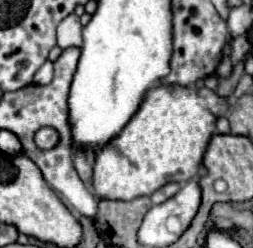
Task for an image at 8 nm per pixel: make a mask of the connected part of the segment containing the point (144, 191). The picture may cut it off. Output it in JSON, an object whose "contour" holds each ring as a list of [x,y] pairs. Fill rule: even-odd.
{"contour":[[[160,84],[152,88],[146,96],[138,112],[132,116],[132,120],[126,124],[126,128],[108,142],[106,148],[102,148],[96,154],[94,164],[94,194],[98,198],[108,196],[110,200],[134,200],[138,196],[150,196],[158,188],[162,188],[168,182],[188,182],[194,176],[202,172],[202,156],[206,152],[206,146],[210,138],[216,132],[216,120],[226,114],[230,106],[230,100],[224,96],[218,96],[214,90],[202,86],[178,86],[178,84]]]}

